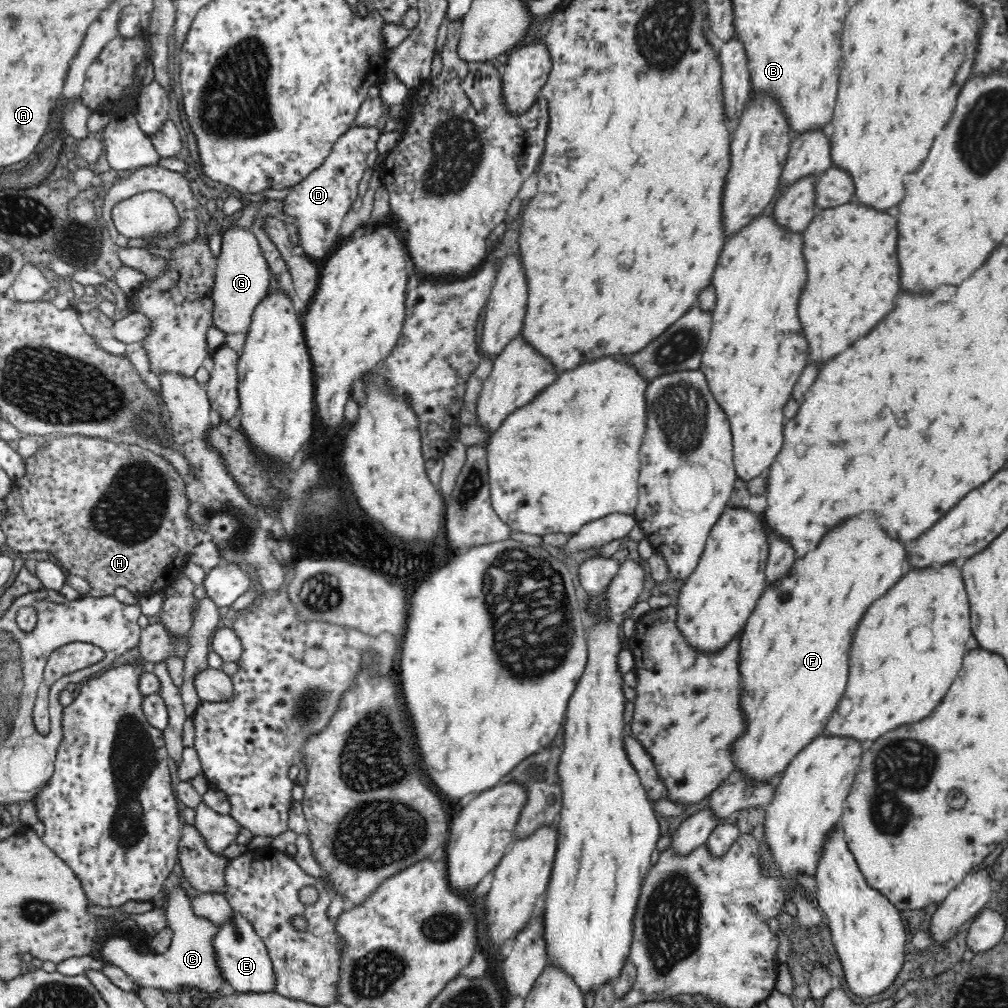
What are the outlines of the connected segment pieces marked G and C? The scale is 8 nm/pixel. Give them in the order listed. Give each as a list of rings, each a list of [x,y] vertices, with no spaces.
[[[234,227],[222,236],[221,254],[218,256],[215,272],[213,306],[213,326],[224,334],[247,334],[254,314],[254,308],[270,292],[270,271],[260,244],[251,229]]]
[[[166,885],[166,891],[162,891],[151,902],[153,907],[162,907],[166,911],[168,926],[172,929],[173,937],[167,951],[162,954],[138,953],[130,940],[125,937],[110,937],[103,944],[101,958],[111,964],[115,964],[134,977],[136,984],[141,988],[156,988],[164,991],[178,992],[184,989],[195,988],[206,994],[220,993],[224,990],[226,979],[221,975],[217,965],[217,956],[213,951],[213,938],[217,931],[214,922],[194,914],[191,900],[186,897],[182,887]]]

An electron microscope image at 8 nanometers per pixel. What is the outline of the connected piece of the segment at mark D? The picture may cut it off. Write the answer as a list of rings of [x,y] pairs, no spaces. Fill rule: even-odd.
[[[350,127],[338,138],[327,159],[304,180],[290,187],[289,194],[282,200],[283,214],[296,218],[294,228],[300,237],[299,245],[310,260],[322,259],[336,246],[342,221],[358,198],[358,184],[368,167],[368,155],[376,148],[380,135],[377,127]]]

